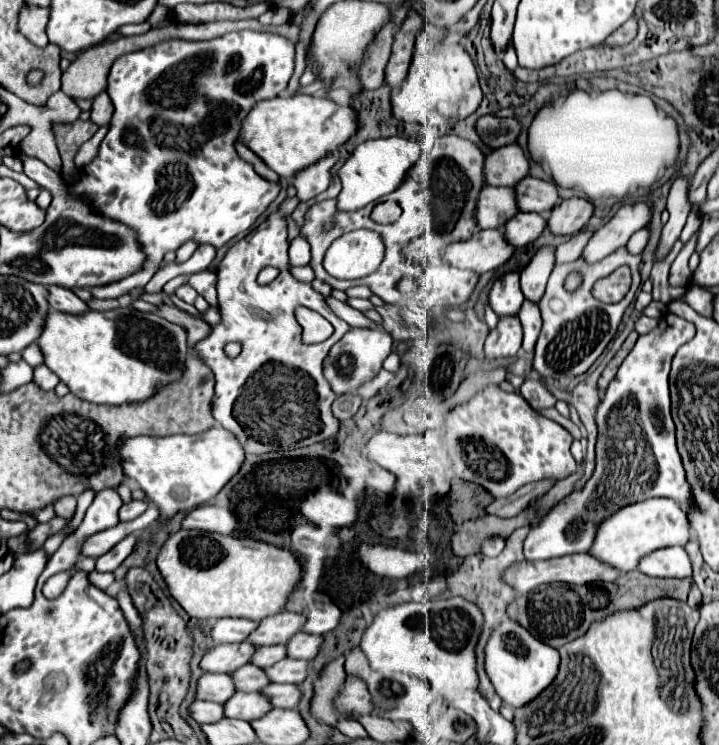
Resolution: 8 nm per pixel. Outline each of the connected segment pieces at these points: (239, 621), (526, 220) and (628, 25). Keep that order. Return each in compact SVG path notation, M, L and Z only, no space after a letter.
M220 618L214 622L210 636L212 636L214 644L244 642L254 628L256 628L256 624L246 618Z
M518 212L514 220L508 220L504 226L504 236L508 244L514 246L526 246L532 240L536 240L542 232L546 230L546 218L540 214L530 214L530 212Z
M630 18L628 22L624 22L616 32L612 32L604 44L610 44L610 46L620 46L620 44L628 44L632 38L636 36L636 20Z

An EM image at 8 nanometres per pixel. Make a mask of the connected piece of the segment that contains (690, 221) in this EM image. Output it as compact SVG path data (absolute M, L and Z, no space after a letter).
M692 209L688 215L686 224L681 232L682 242L688 242L688 238L696 232L701 225L701 216L697 210Z

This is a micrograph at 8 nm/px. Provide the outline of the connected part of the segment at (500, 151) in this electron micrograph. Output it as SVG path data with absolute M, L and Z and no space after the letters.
M518 144L496 148L484 160L484 176L490 186L512 186L528 176L528 158Z

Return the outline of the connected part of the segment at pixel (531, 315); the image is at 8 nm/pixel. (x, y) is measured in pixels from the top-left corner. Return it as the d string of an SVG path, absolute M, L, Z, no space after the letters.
M524 298L524 304L518 312L518 318L522 322L524 328L524 342L522 342L522 350L524 352L532 352L534 344L538 340L540 328L542 328L542 318L540 318L540 310L536 304L530 304L530 300Z

